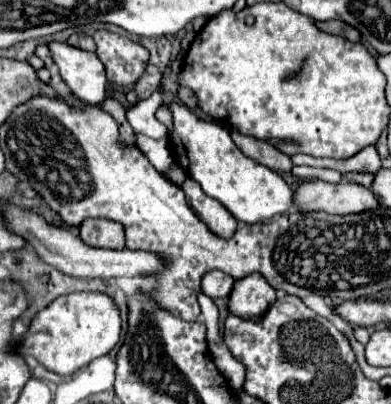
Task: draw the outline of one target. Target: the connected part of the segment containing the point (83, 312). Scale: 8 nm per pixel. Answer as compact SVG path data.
M79 292L53 300L41 310L29 326L21 344L23 354L31 354L55 374L69 376L91 360L109 354L121 336L119 306L101 292Z

